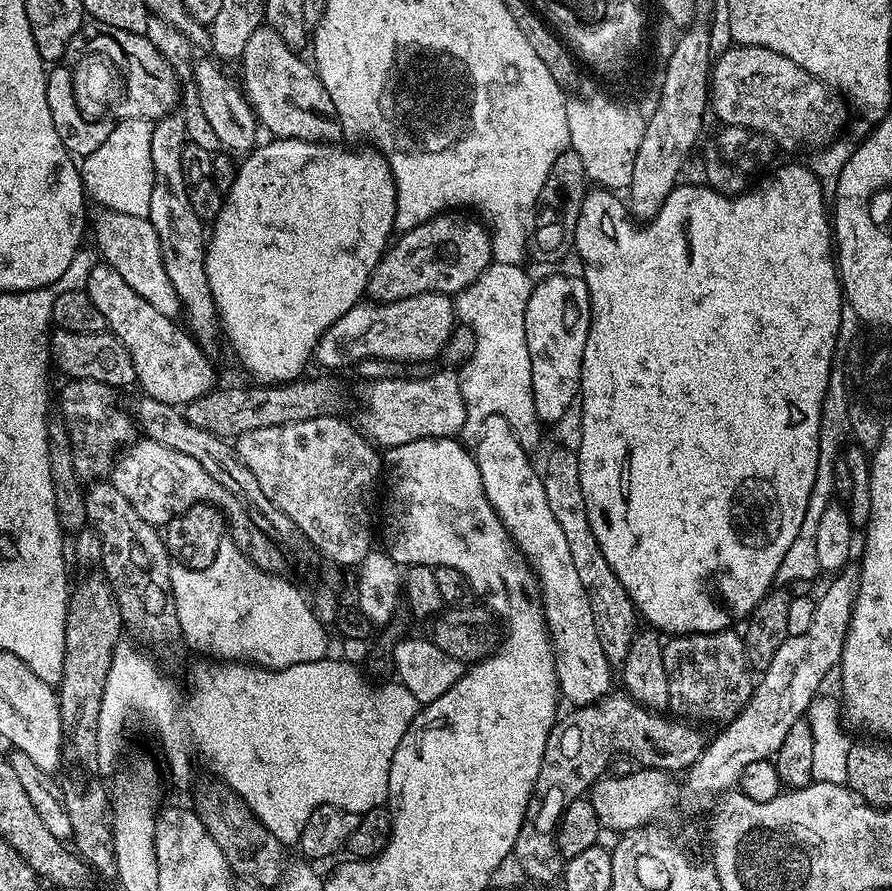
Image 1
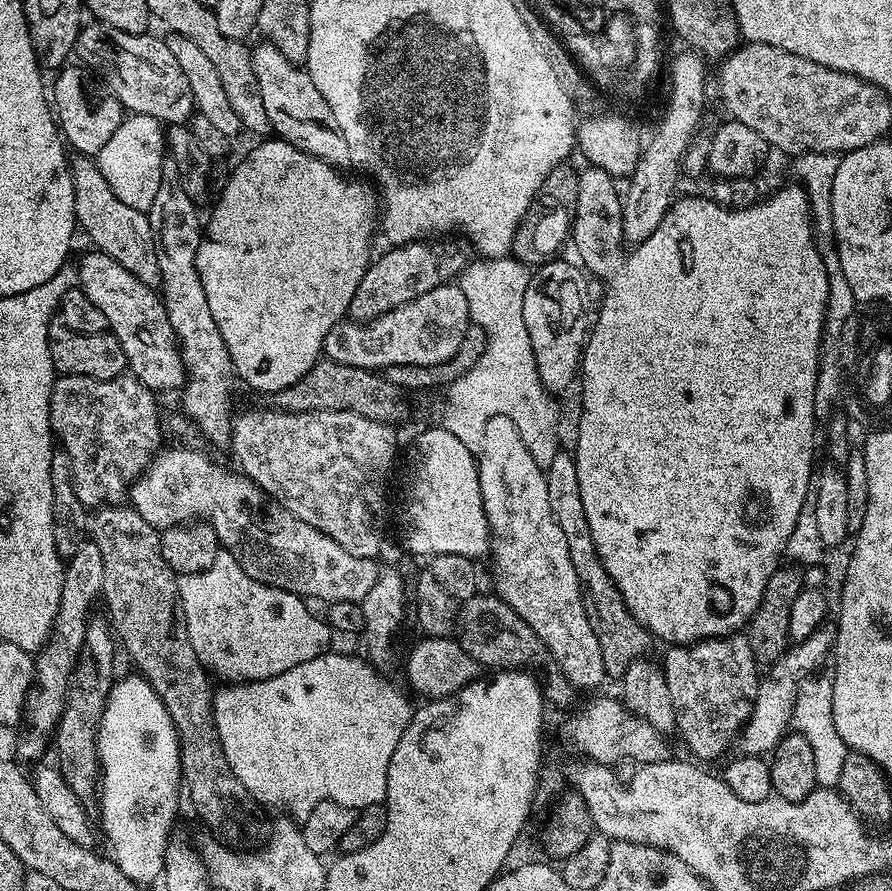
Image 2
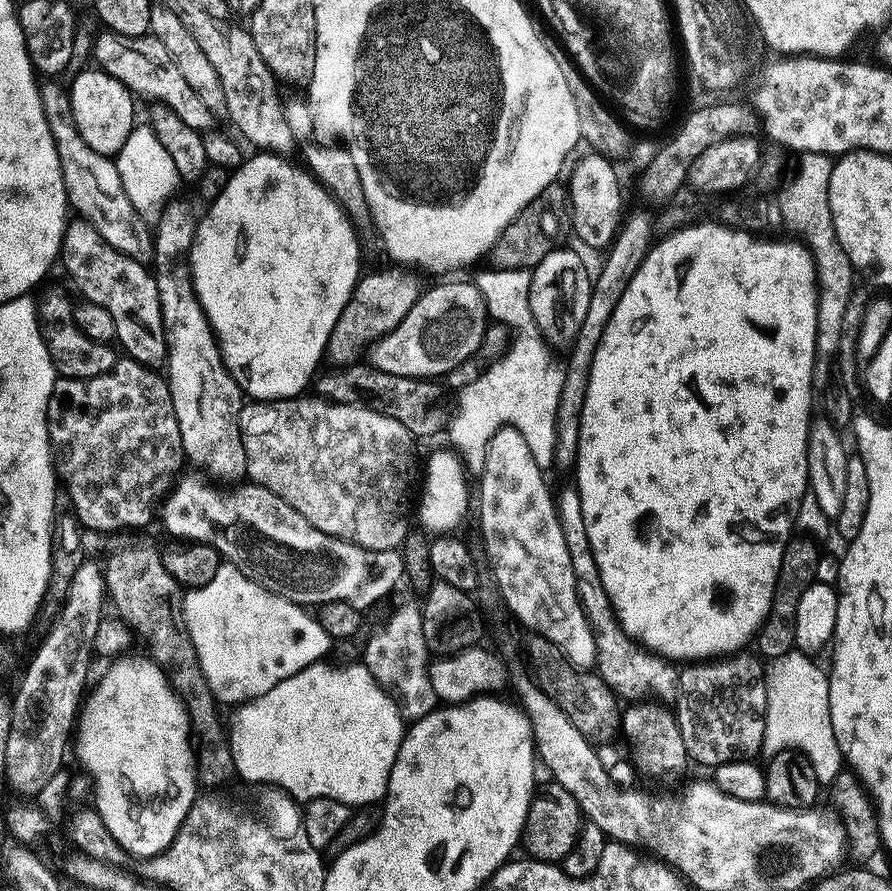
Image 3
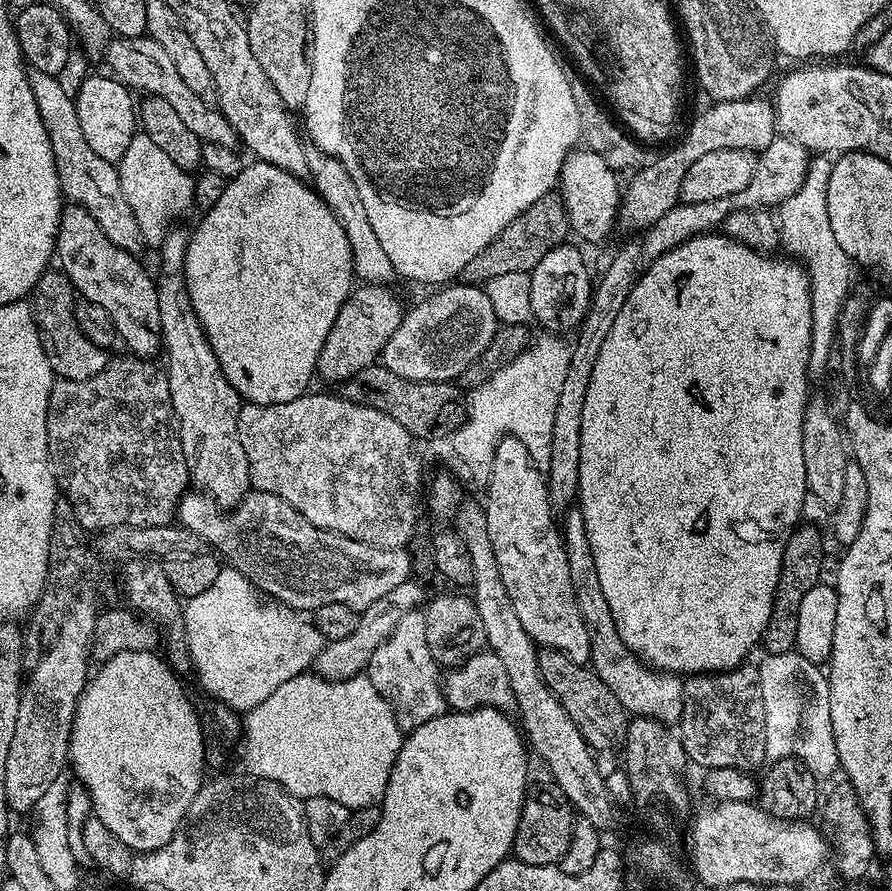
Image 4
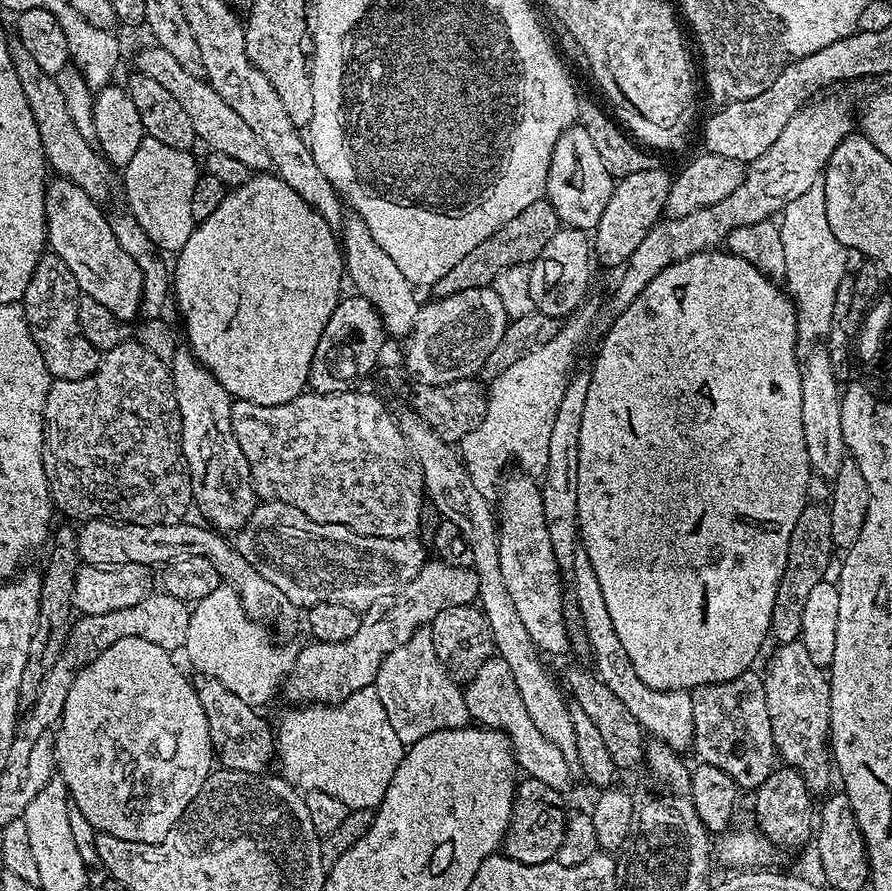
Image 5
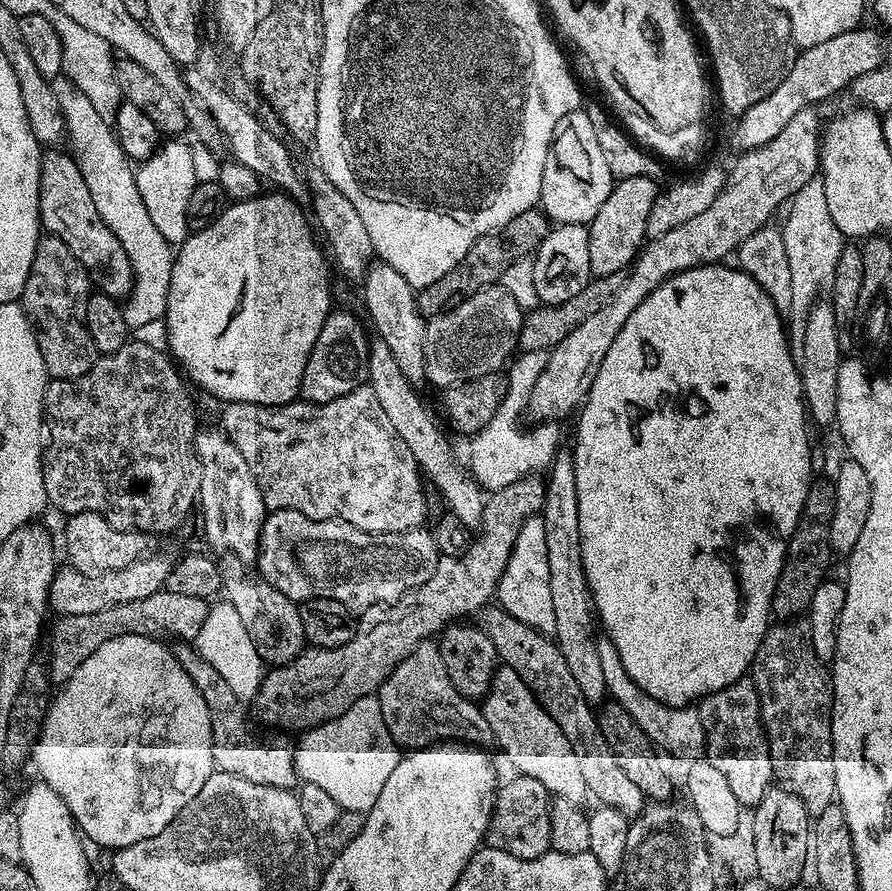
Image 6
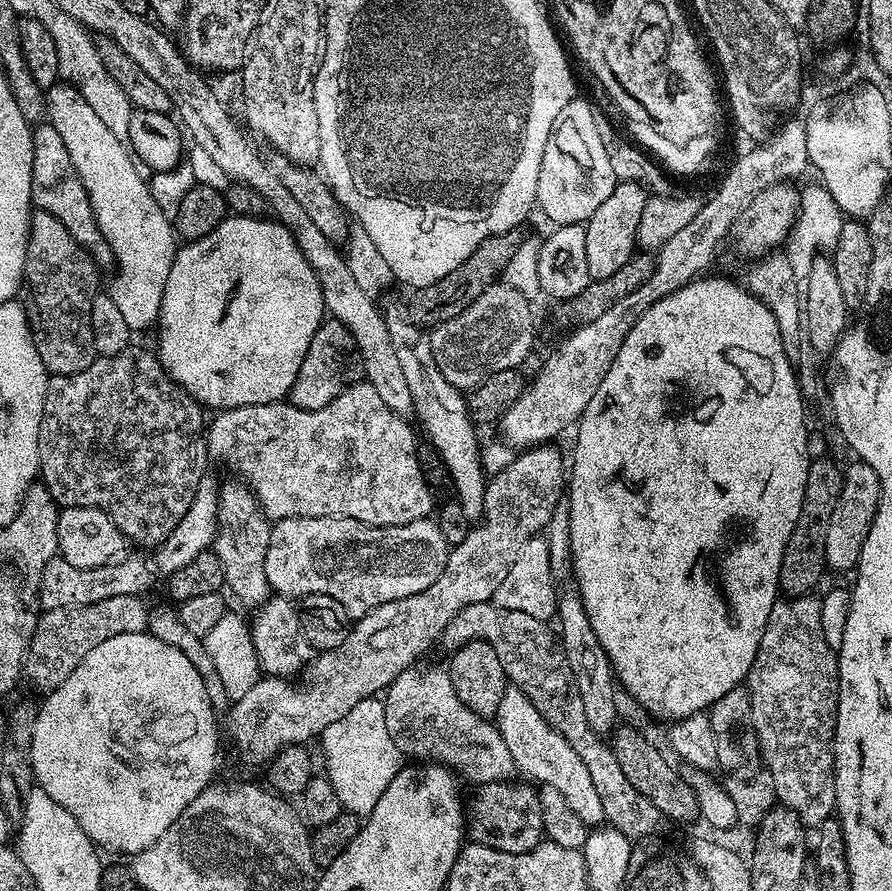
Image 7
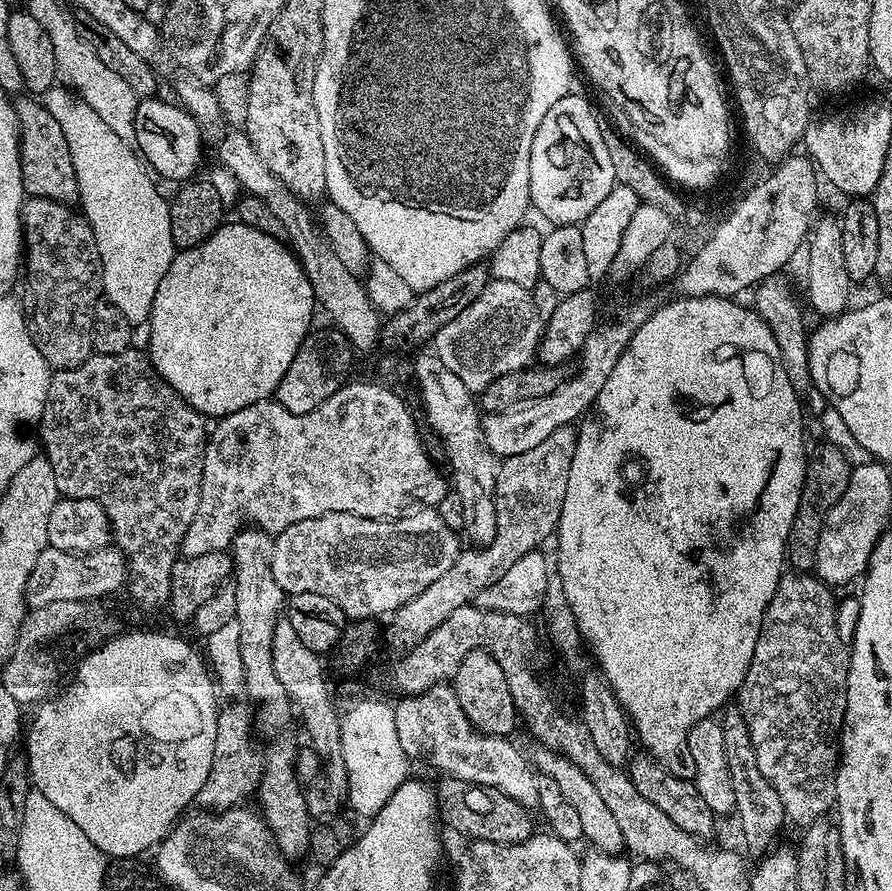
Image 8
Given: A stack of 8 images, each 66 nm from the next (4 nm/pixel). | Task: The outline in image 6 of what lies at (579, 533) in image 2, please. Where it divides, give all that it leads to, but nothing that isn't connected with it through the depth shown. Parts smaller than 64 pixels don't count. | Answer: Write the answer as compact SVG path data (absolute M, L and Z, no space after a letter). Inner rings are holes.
M601 635L597 639L596 645L598 646L598 658L601 659L602 674L606 681L606 693L614 703L621 707L626 714L630 714L657 749L663 750L669 757L671 757L670 755L681 756L684 762L701 759L706 752L708 735L702 728L699 707L659 704L628 677L618 658L618 650L609 636Z

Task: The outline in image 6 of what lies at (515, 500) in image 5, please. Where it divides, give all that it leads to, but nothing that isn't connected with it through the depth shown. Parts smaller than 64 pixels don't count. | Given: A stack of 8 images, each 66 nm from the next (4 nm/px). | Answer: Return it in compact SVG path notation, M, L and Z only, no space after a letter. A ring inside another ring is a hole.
M539 515L531 516L518 530L518 538L506 562L506 570L502 574L500 585L496 587L495 599L499 607L514 618L518 618L518 622L526 622L534 630L545 634L554 633L554 601L550 595L550 565L546 558L546 526Z

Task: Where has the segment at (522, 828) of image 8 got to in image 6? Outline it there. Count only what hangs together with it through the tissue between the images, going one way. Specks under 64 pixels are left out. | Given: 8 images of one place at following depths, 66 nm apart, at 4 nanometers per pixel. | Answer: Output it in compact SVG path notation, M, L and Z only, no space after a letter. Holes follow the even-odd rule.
M513 775L513 780L508 780L499 785L496 793L496 807L492 809L490 826L486 837L487 847L506 850L506 854L514 854L514 858L538 858L551 849L551 806L554 799L553 793L542 786L535 778L529 776Z

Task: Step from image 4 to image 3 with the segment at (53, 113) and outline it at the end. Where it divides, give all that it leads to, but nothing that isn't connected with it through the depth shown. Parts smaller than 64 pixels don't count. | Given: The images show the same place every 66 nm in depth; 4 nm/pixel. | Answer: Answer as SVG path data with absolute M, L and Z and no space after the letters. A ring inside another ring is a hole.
M56 82L45 83L41 87L40 97L46 122L50 126L50 134L54 134L58 162L62 166L62 178L66 182L71 211L79 219L94 226L94 230L98 230L104 241L114 246L114 250L126 254L126 258L137 260L139 264L151 265L154 260L153 229L149 221L147 224L140 217L141 209L132 204L130 198L126 198L115 159L90 150L90 146L82 142L82 134L78 134L76 124L72 121L72 107L63 87L60 89Z

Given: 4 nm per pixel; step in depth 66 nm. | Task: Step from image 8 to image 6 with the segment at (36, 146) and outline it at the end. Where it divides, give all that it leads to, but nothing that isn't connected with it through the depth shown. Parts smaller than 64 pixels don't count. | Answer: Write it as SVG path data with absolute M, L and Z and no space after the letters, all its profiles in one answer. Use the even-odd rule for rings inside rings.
M60 150L45 151L40 158L40 222L43 231L66 242L66 250L70 250L70 254L78 258L95 291L113 298L127 298L131 293L133 282L131 260L122 243L114 236L114 231L110 230L99 217L98 209L90 196L90 189L86 186L86 179L82 176L82 170L66 152L65 155L56 151Z

